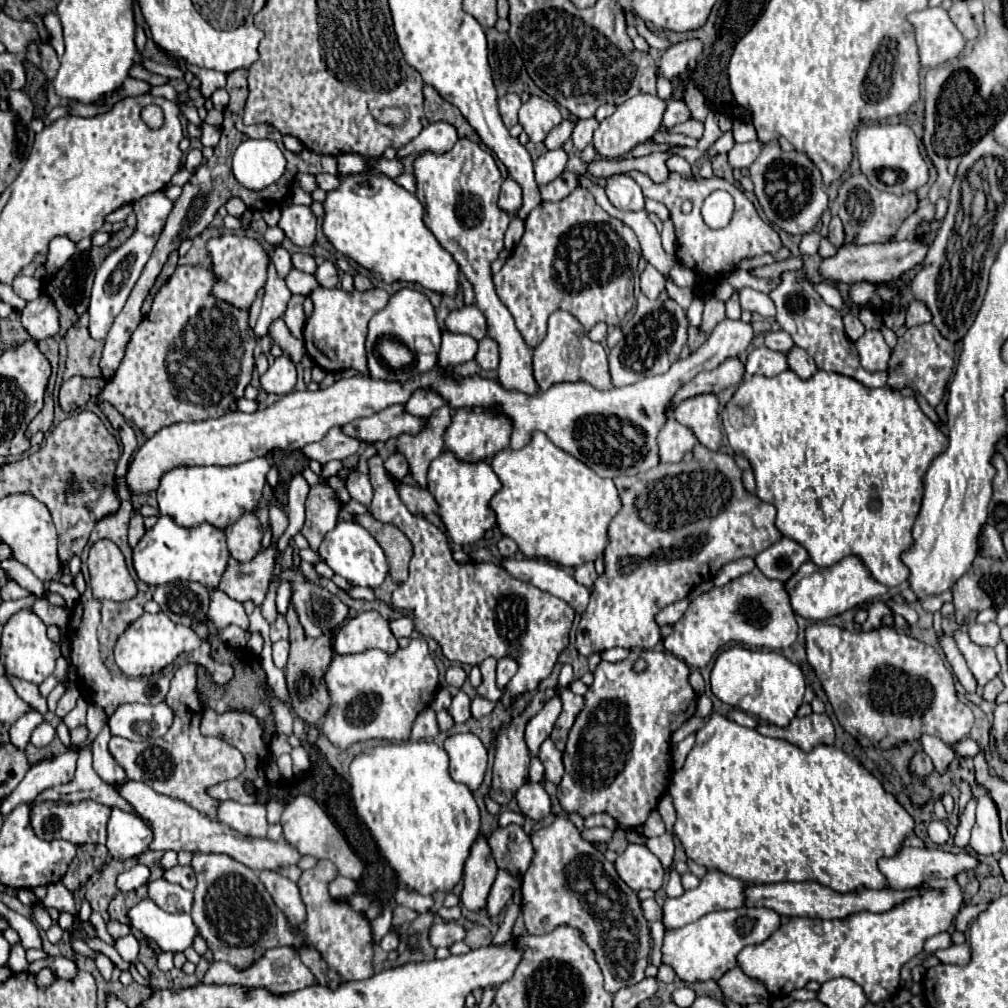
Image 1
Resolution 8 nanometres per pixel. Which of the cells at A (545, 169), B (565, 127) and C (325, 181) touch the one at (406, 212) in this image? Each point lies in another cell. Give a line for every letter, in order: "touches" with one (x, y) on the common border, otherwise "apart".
A: apart
B: apart
C: touches (337, 188)

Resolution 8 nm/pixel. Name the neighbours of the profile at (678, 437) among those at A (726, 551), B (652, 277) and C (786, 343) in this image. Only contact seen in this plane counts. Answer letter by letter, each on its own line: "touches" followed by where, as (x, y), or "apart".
A: touches (671, 462)
B: apart
C: apart

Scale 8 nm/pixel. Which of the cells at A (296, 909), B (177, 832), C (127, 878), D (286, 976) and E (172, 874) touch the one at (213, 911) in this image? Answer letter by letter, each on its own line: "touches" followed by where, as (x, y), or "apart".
A: touches (276, 905)
B: touches (229, 857)
C: apart
D: touches (257, 958)
E: touches (195, 876)

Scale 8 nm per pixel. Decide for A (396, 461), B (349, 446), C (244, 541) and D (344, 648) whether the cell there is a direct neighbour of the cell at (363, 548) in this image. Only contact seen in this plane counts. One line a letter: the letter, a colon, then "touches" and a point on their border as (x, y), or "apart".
A: apart
B: apart
C: apart
D: apart

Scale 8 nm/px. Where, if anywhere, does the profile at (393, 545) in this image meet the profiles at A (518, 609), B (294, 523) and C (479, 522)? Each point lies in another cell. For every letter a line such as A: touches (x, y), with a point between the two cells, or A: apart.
A: touches (405, 535)
B: apart
C: apart

